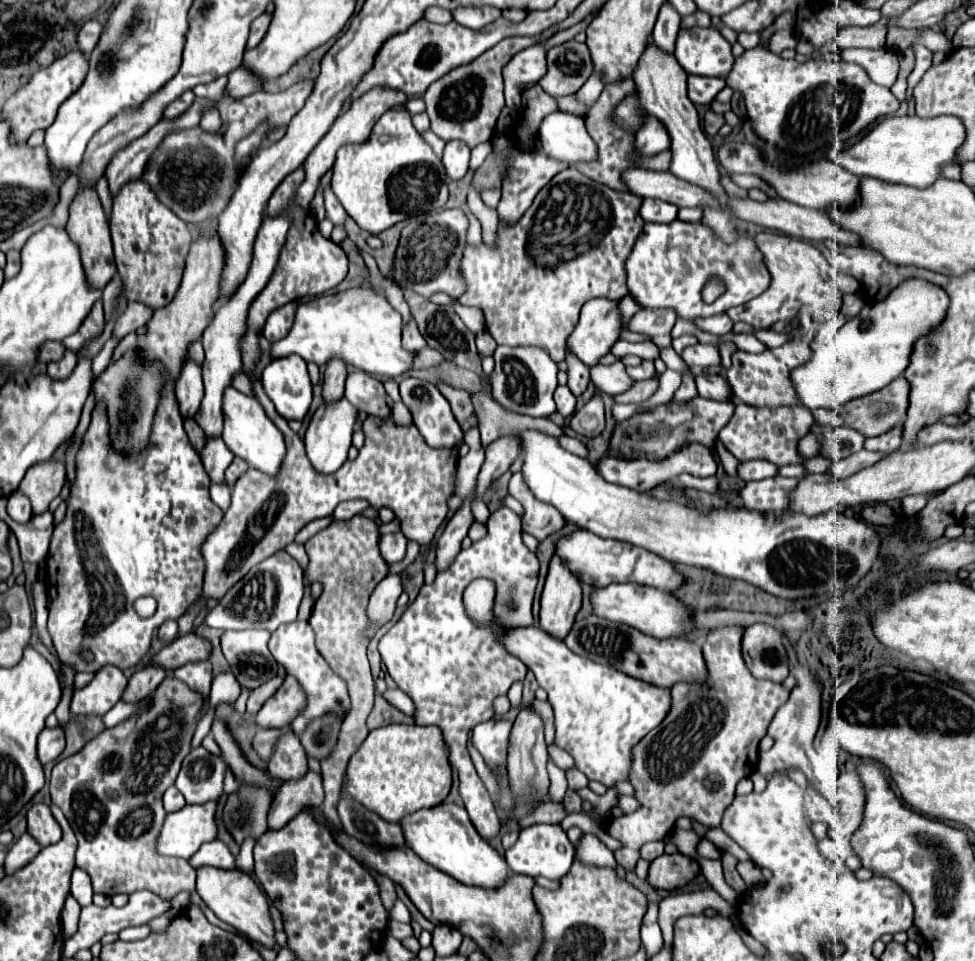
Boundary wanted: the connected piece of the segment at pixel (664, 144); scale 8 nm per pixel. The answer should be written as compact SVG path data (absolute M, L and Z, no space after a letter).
M644 117L640 131L636 133L636 151L642 155L656 155L664 149L670 147L670 137L666 127L660 123L660 119L656 121L656 117Z

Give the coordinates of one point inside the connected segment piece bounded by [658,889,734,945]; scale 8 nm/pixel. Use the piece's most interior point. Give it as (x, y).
(676, 905)

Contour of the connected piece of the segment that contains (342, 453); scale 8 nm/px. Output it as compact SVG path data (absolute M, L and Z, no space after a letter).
M340 399L336 401L336 405L320 405L316 409L304 435L304 451L314 471L322 475L330 475L344 465L348 457L348 449L352 445L352 427L356 423L356 413L358 413L356 407L350 405L348 399Z

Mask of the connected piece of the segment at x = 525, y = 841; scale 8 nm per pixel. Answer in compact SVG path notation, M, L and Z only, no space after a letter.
M532 825L520 831L520 837L512 849L506 851L506 863L510 871L530 877L546 877L560 881L572 867L574 845L568 841L566 831L560 825Z

